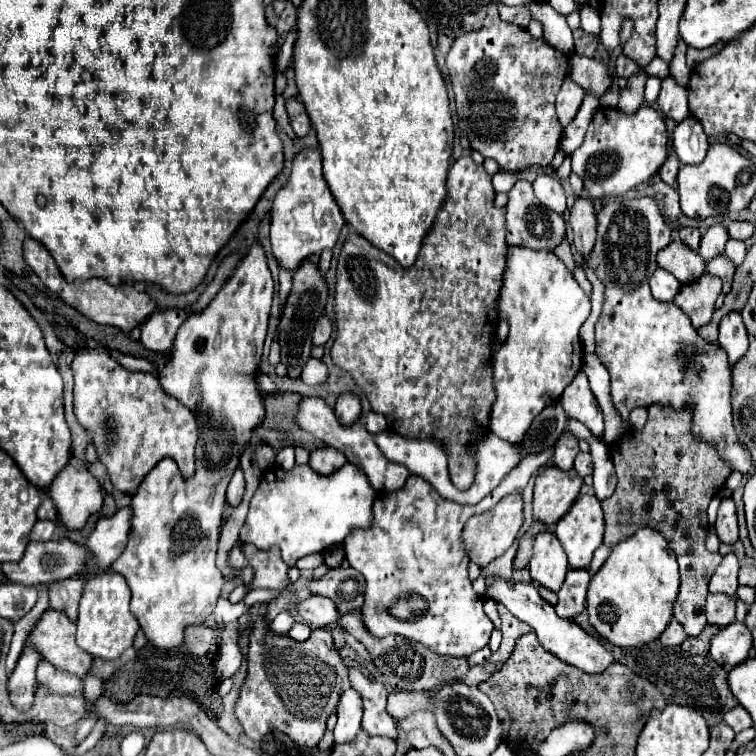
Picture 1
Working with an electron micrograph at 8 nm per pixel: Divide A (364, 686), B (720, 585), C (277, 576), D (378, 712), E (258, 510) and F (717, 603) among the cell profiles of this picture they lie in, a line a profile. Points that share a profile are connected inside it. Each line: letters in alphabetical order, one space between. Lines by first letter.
A D
B
C
E
F

